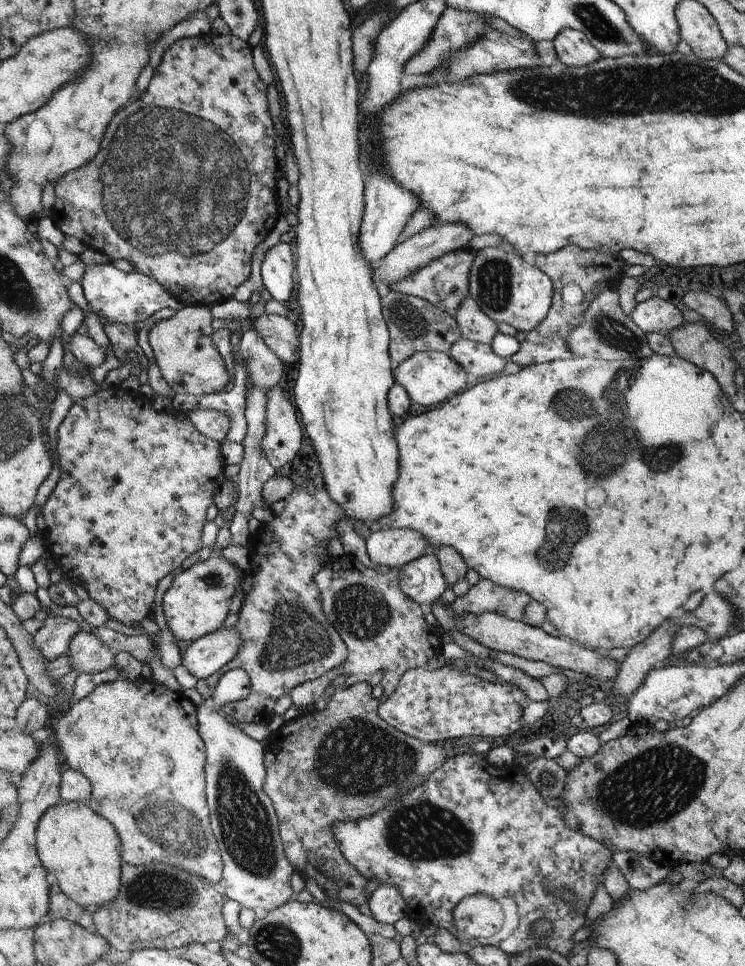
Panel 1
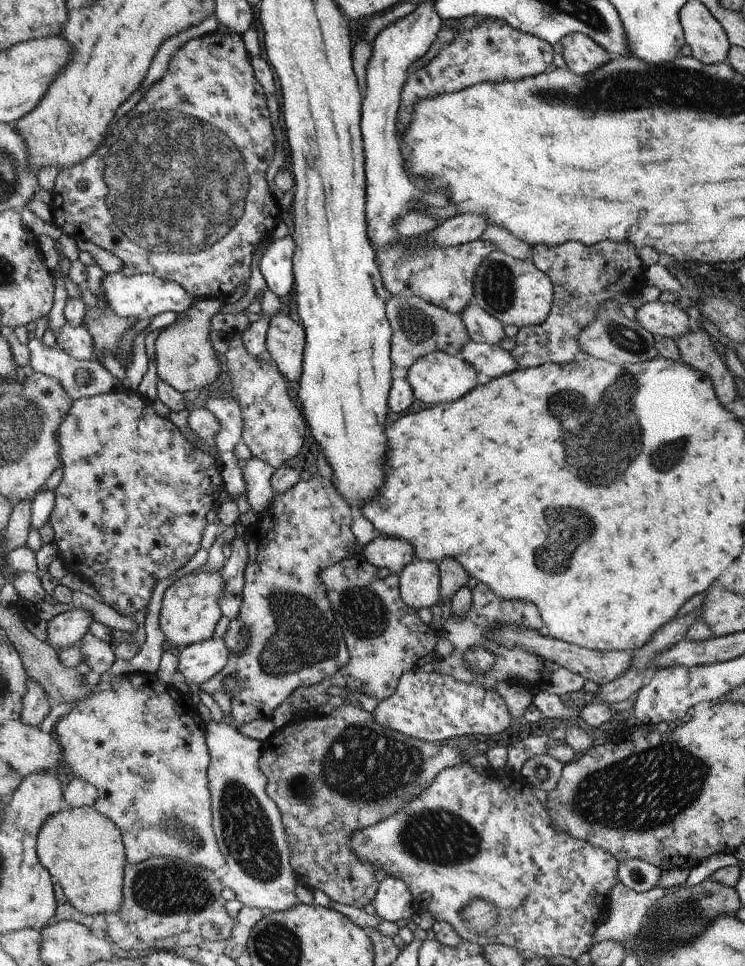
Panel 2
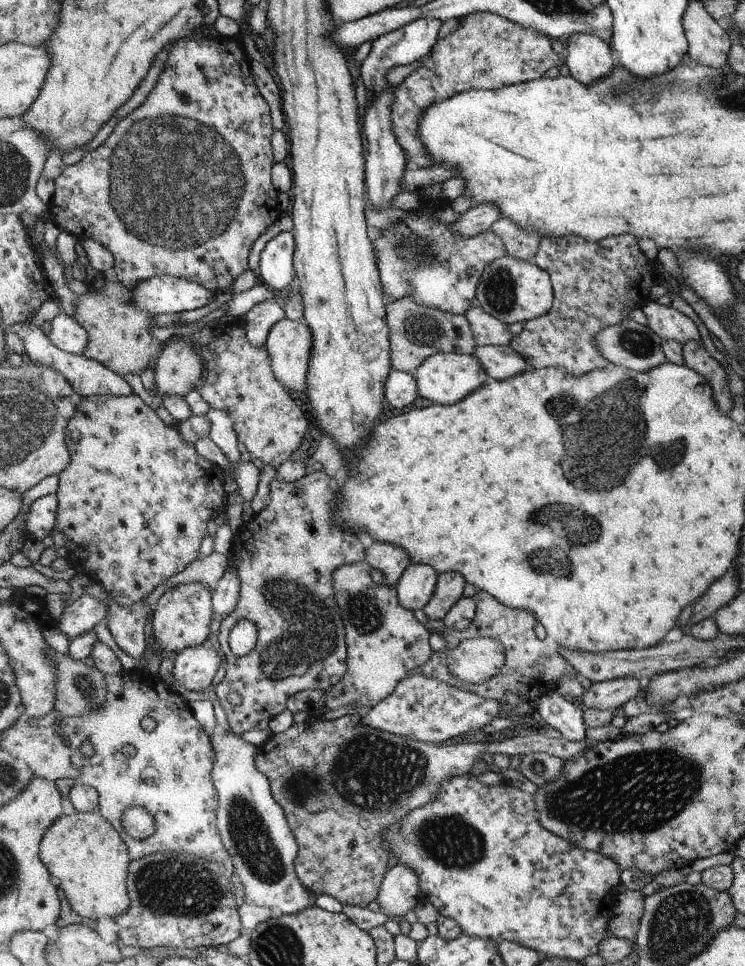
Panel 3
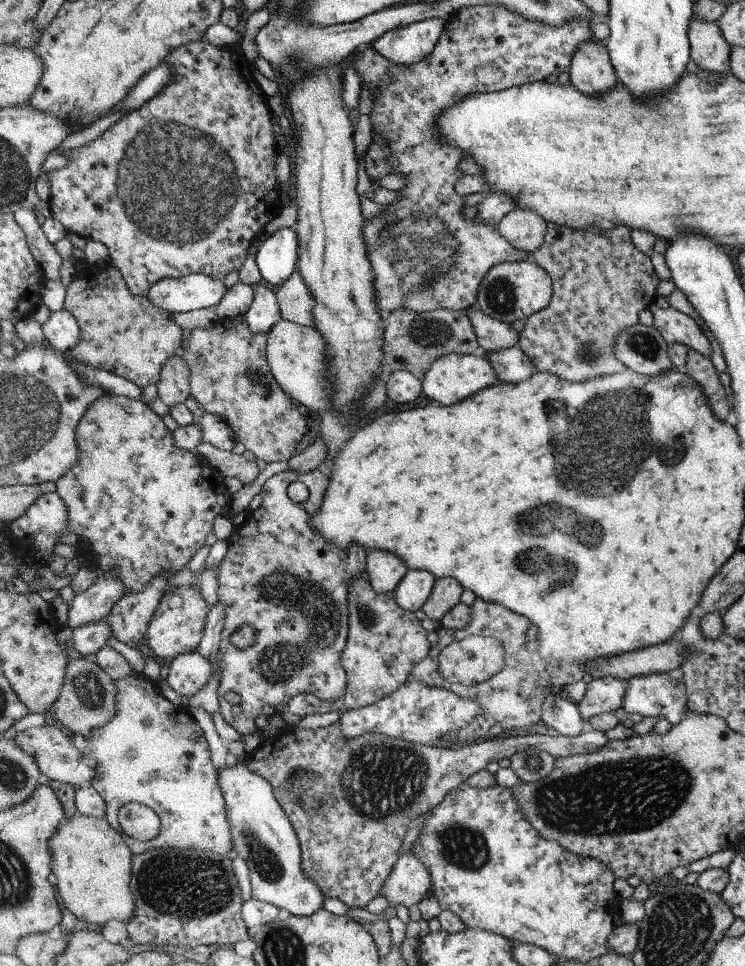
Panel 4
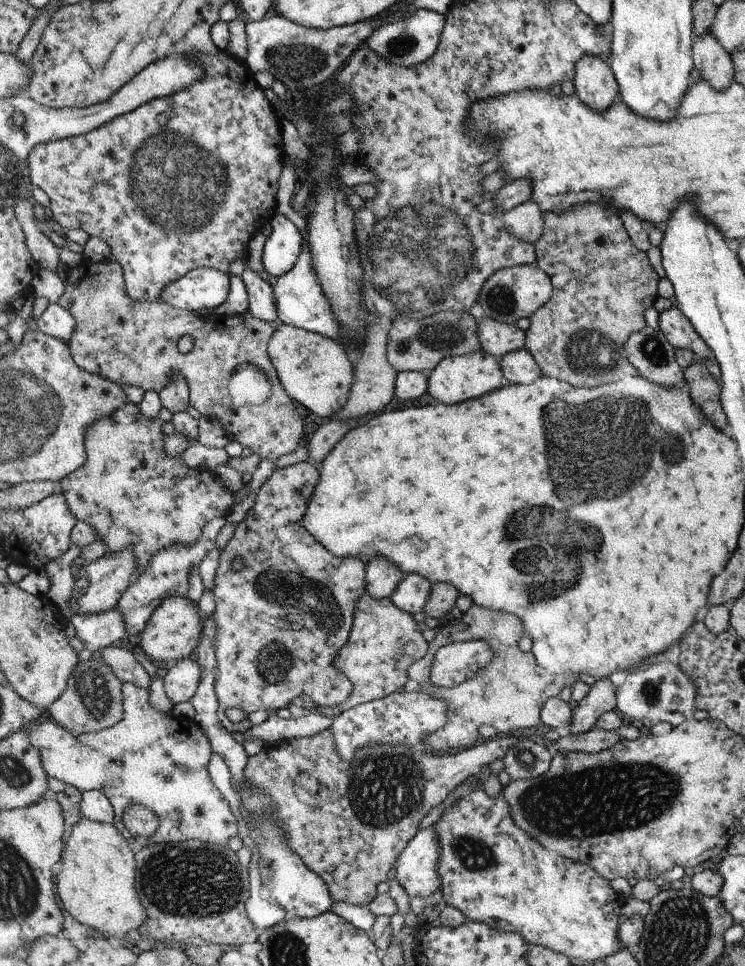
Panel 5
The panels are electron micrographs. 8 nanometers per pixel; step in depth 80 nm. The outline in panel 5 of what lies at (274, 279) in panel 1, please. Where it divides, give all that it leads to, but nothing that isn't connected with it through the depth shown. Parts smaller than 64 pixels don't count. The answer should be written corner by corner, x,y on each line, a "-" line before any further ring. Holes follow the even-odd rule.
278,212
269,223
272,233
267,236
263,248
262,264
264,271
278,278
296,264
302,250
303,238
294,223

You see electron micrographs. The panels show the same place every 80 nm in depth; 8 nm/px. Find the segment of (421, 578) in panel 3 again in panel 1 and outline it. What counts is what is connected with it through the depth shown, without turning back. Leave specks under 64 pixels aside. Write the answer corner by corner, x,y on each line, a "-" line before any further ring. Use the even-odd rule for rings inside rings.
434,553
424,554
398,569
404,594
426,608
449,587

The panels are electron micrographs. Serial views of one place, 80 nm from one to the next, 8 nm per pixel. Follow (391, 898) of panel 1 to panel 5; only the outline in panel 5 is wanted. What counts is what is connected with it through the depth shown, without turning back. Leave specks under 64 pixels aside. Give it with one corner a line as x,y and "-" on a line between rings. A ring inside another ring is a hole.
434,824
426,830
420,830
418,834
412,837
408,850
400,854
393,876
408,896
412,898
421,896
426,899
442,886
442,879
438,872
440,858
442,858
442,852
440,852
439,832

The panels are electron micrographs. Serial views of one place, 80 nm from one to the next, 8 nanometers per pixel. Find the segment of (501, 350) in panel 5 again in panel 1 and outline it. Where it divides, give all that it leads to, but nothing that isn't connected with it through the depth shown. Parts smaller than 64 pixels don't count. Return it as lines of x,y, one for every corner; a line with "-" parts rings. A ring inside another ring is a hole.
468,296
454,314
462,336
466,339
490,345
494,336
499,331
496,321

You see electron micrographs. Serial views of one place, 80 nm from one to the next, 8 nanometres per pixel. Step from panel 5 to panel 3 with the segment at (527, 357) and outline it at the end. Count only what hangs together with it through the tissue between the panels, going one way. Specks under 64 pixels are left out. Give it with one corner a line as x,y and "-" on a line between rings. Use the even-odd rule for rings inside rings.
477,345
472,355
478,358
486,370
487,376
492,380
512,378
527,368
526,360
510,345

